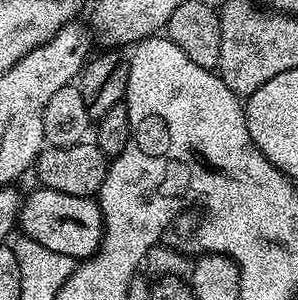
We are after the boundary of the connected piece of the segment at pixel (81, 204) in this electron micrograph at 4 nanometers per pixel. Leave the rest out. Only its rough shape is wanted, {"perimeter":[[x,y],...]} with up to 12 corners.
{"perimeter":[[36,188],[24,237],[84,260],[105,231],[96,197]]}

